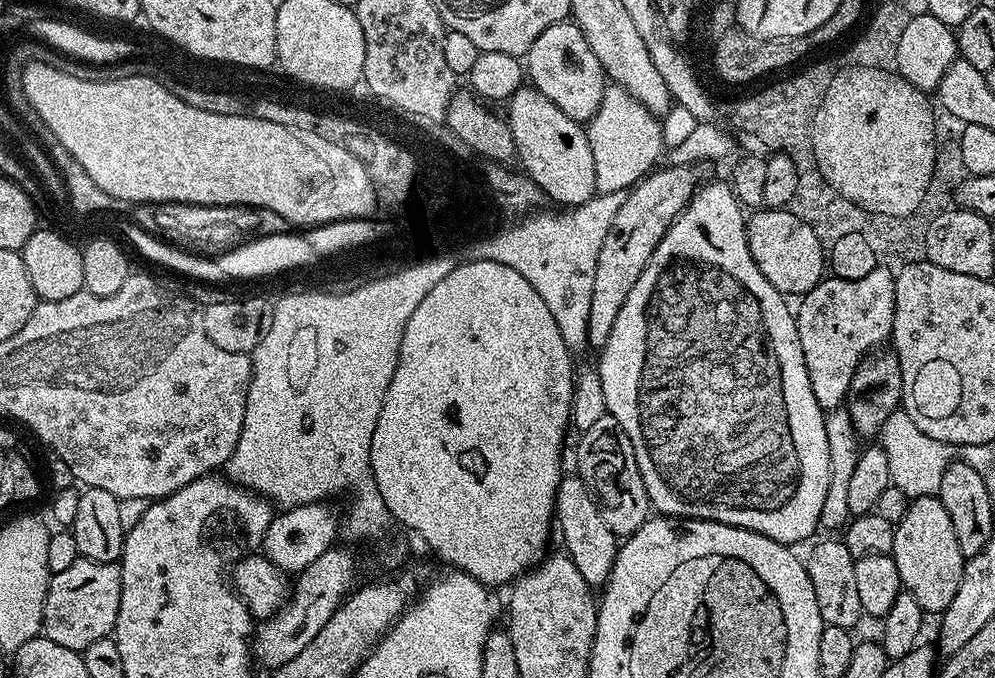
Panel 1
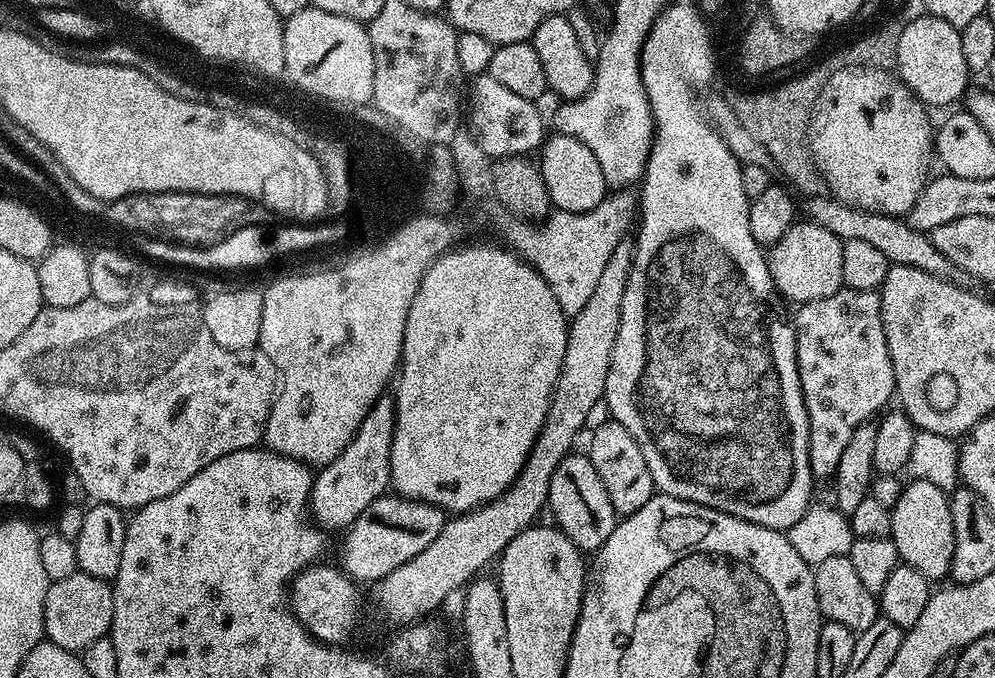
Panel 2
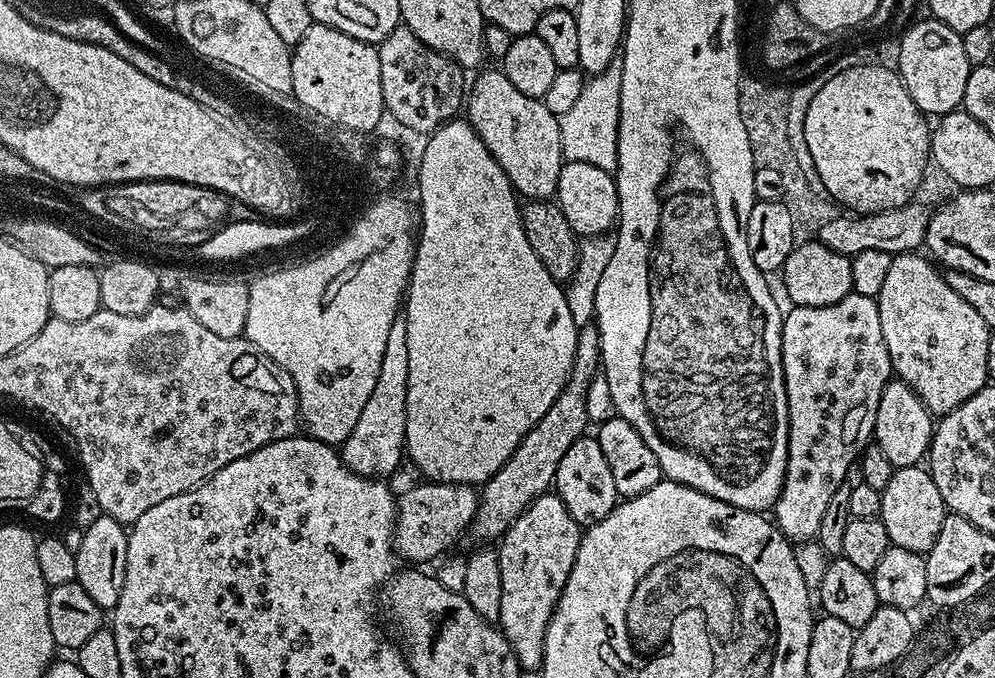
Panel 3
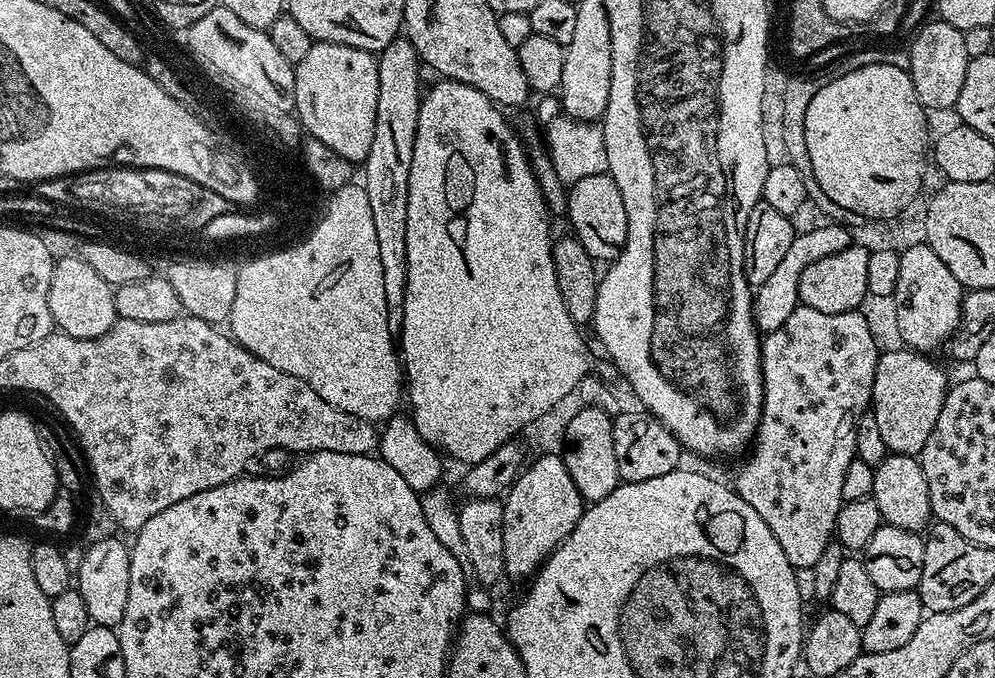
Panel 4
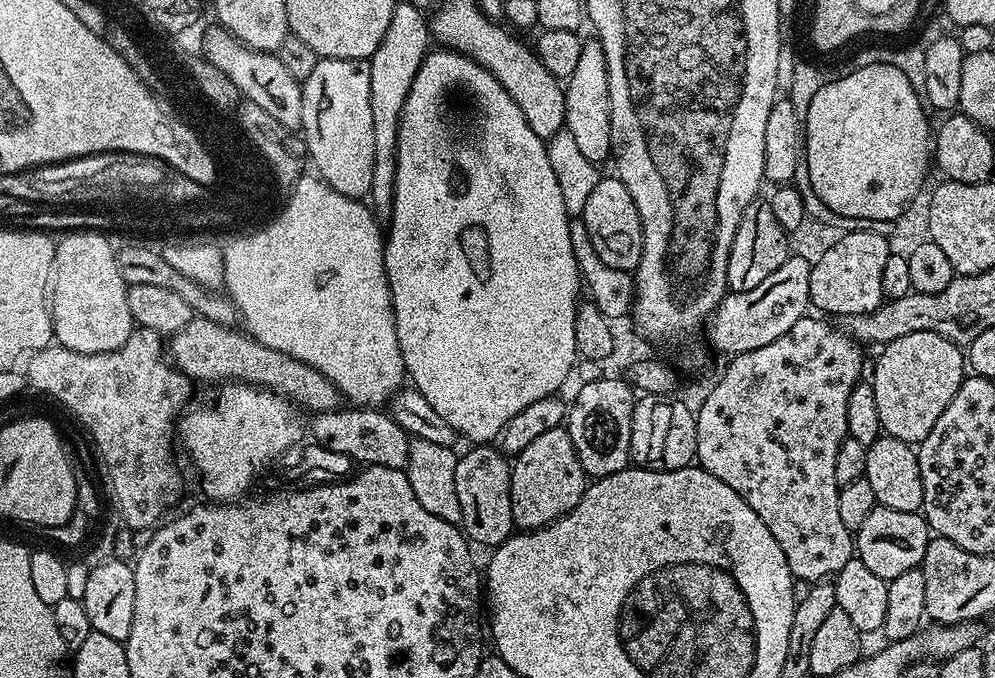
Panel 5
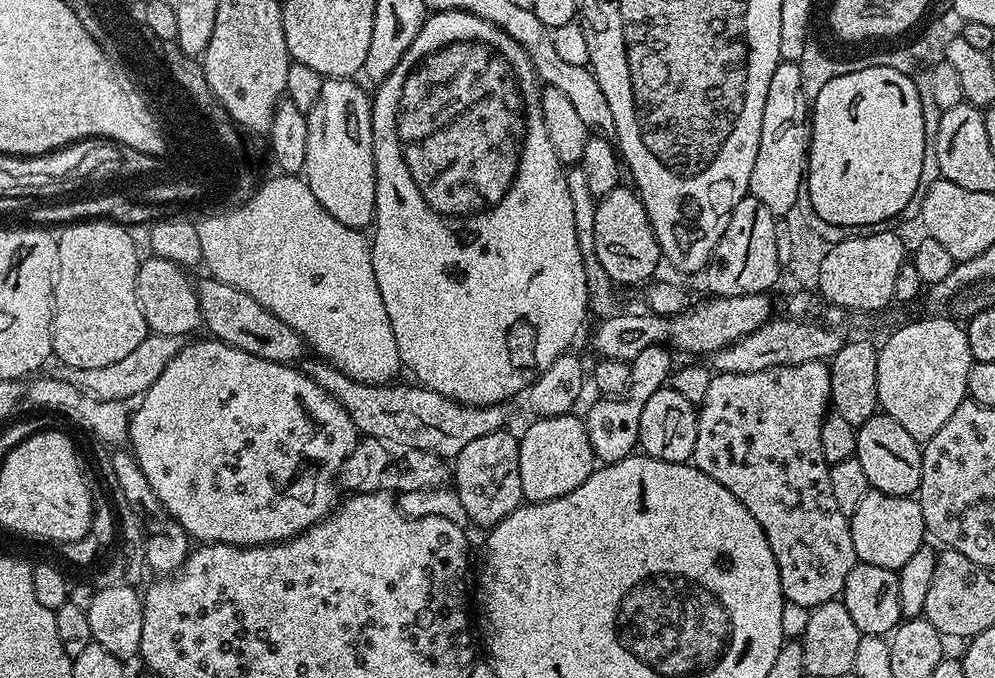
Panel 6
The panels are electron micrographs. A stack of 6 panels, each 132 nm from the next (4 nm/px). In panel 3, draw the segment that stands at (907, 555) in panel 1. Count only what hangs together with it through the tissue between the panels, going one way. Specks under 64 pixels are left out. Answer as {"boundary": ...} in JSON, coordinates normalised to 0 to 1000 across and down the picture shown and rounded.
{"boundary":[[[932,689],[903,690],[884,733],[886,752],[882,764],[886,776],[890,776],[893,804],[926,817],[933,816],[939,799],[943,799],[943,782],[947,782],[951,751],[947,729],[943,729],[943,717],[939,717],[939,705]]]}

